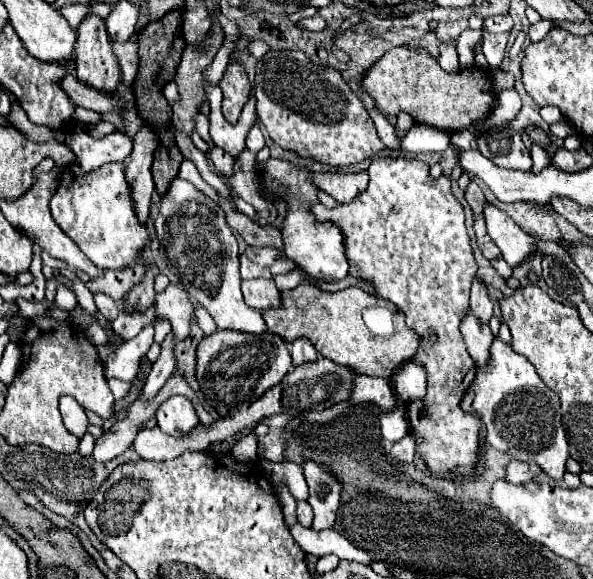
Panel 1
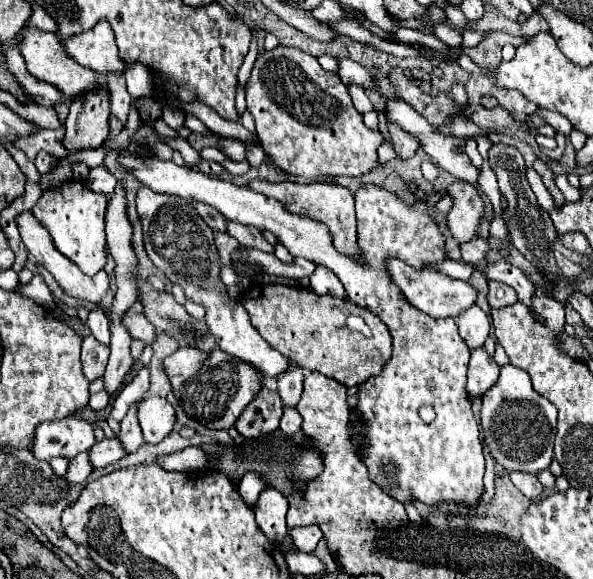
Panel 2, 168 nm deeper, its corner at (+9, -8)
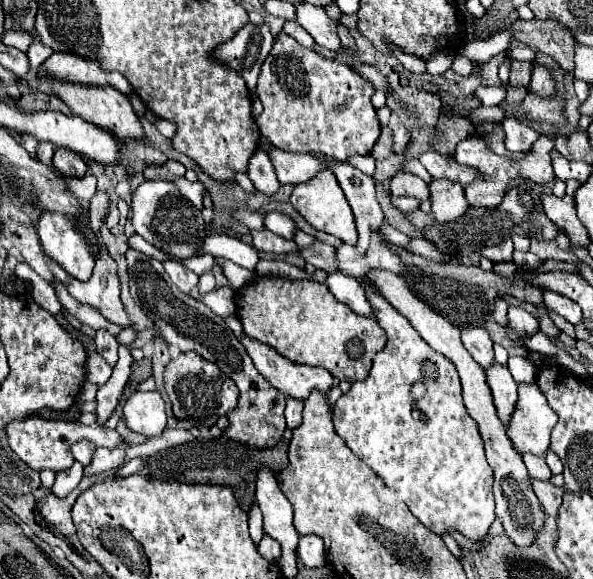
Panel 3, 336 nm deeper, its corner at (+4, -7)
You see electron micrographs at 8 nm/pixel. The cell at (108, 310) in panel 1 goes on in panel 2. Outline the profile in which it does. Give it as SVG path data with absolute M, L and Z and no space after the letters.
M95 309L95 311L89 313L87 325L91 329L91 335L95 339L99 339L99 343L109 345L109 321L107 321L107 317L105 317L105 313L101 309Z

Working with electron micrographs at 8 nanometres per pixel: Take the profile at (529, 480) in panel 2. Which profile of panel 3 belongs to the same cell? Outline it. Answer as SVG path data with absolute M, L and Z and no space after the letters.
M532 480L532 488L534 488L534 494L538 496L544 512L548 514L546 522L554 522L556 518L556 510L562 502L562 494L564 494L564 488L556 488L554 484L550 482L542 482L542 480Z

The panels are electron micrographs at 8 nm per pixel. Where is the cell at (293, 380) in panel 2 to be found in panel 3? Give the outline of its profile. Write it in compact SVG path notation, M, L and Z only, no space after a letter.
M286 398L286 424L288 428L296 428L302 418L302 400L298 402L296 398Z

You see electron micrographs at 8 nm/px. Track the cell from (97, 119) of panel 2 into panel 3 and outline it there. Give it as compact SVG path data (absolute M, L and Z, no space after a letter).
M58 148L54 152L54 160L52 160L54 168L60 170L66 176L84 176L88 170L86 158L68 150L68 148Z

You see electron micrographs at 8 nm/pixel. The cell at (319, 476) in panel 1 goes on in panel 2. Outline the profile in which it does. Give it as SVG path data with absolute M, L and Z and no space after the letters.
M317 525L291 529L289 535L291 535L295 547L297 547L299 551L303 551L303 553L313 553L315 547L317 547L317 543L319 543L319 539L323 537L323 533L321 533L321 529L319 529Z

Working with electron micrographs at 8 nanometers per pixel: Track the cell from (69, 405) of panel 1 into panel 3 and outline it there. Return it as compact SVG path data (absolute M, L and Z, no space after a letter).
M26 418L24 422L12 422L8 424L8 444L10 448L28 464L32 466L34 470L66 470L72 466L74 458L72 458L72 452L70 452L70 446L80 442L80 440L90 440L92 444L96 446L106 446L106 448L112 448L120 442L120 436L116 430L110 430L106 426L100 426L100 424L92 424L92 426L86 426L86 424L80 424L78 420L74 422L64 422L64 420L44 420L44 418Z

